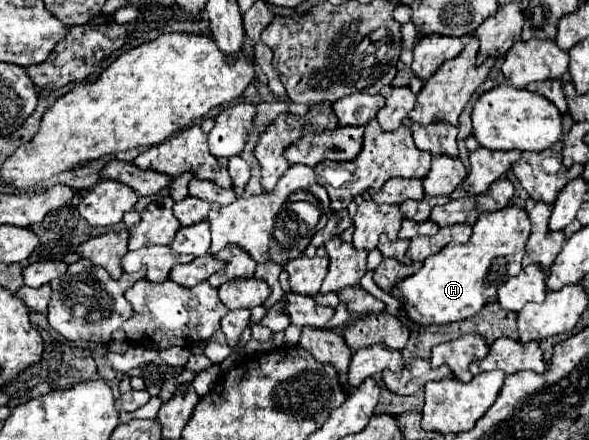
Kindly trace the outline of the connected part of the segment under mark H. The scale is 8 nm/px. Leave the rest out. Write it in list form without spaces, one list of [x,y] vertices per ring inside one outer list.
[[[518,206],[482,214],[466,244],[448,244],[442,252],[426,258],[414,276],[400,280],[400,284],[392,288],[392,296],[404,304],[406,316],[420,326],[450,324],[470,318],[478,314],[490,298],[496,298],[500,284],[508,282],[508,278],[522,270],[520,262],[528,236],[530,220],[526,210]]]

